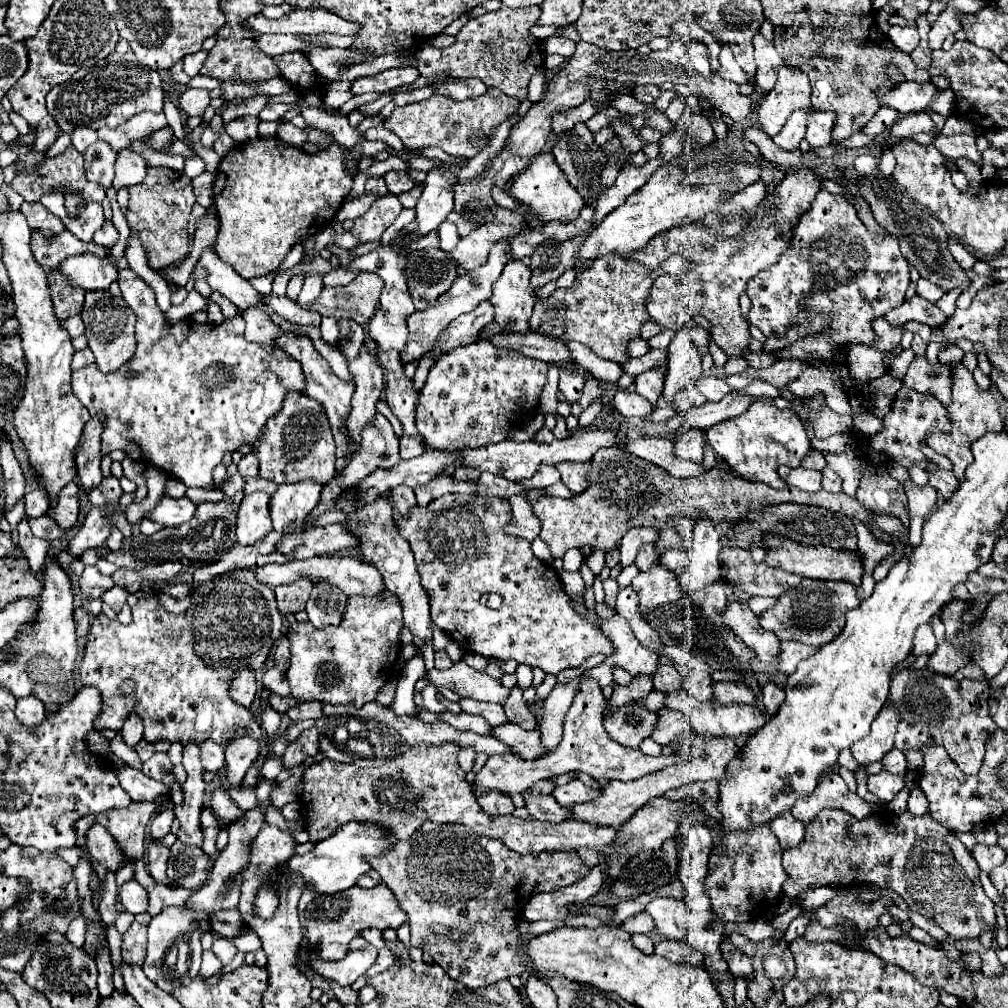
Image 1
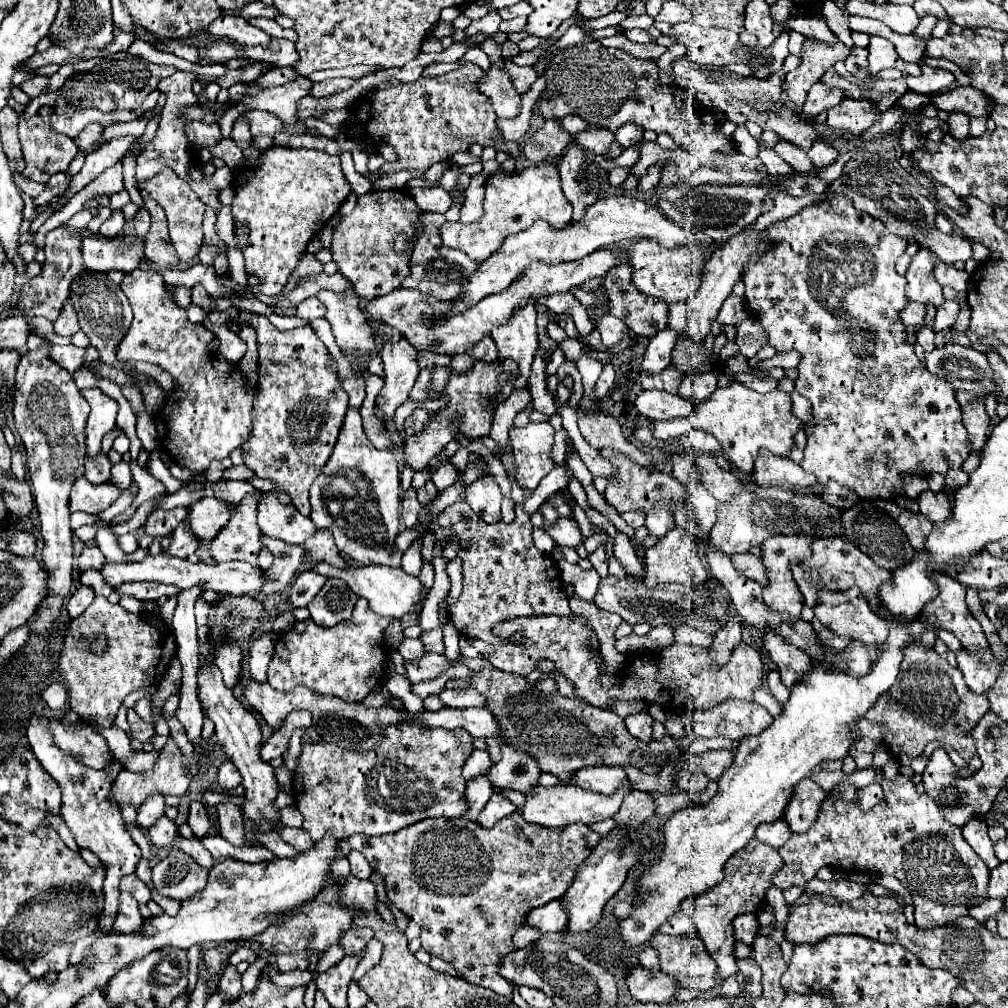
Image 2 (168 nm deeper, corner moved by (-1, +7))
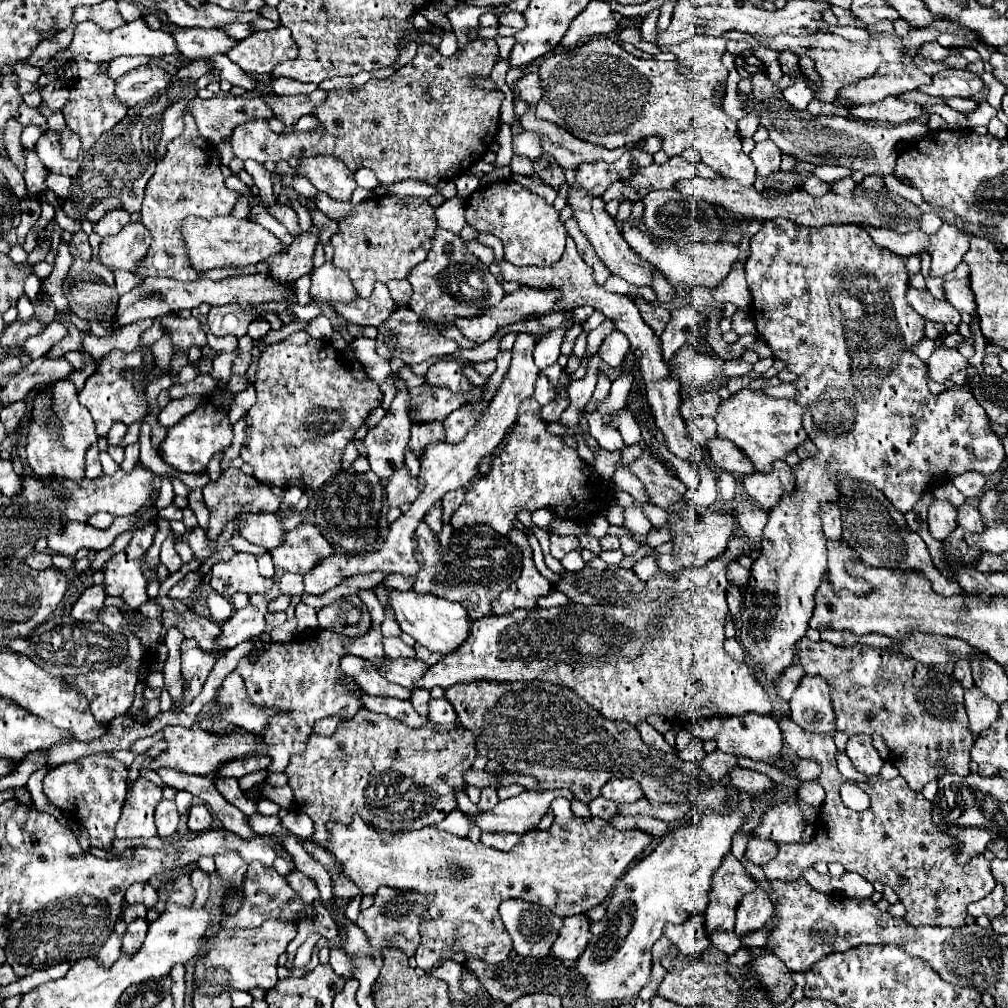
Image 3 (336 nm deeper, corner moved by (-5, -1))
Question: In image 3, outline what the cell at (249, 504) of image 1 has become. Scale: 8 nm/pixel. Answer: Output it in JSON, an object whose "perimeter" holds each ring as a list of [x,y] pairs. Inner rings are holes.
{"perimeter":[[[235,552],[229,562],[221,560],[211,568],[211,586],[215,592],[231,598],[235,592],[255,594],[267,592],[273,580],[267,580],[257,570],[257,558],[247,552]]]}

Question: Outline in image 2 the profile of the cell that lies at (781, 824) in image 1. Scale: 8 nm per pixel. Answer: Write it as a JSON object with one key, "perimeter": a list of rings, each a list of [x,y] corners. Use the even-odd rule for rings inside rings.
{"perimeter":[[[777,820],[777,822],[769,822],[765,826],[759,826],[757,828],[757,834],[755,834],[755,838],[759,842],[769,844],[771,848],[781,848],[789,840],[789,836],[791,836],[789,826],[783,820]]]}

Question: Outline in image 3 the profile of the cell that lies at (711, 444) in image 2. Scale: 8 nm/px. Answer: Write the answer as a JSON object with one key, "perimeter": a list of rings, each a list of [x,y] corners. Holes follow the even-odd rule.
{"perimeter":[[[713,438],[707,444],[707,454],[713,466],[725,470],[725,472],[733,472],[733,474],[751,474],[753,466],[749,466],[749,462],[745,462],[745,454],[741,454],[741,450],[737,450],[737,446],[733,446],[731,442]]]}

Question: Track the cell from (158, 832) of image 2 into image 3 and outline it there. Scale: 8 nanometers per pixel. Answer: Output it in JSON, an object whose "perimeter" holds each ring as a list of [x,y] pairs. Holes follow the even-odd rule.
{"perimeter":[[[161,800],[157,810],[155,810],[157,834],[161,838],[169,838],[177,830],[177,824],[179,824],[179,814],[177,814],[175,802],[173,800]]]}

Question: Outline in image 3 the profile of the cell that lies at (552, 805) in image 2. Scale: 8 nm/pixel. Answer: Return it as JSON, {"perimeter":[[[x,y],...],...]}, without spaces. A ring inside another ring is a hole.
{"perimeter":[[[543,790],[543,792],[521,792],[519,796],[513,796],[509,800],[503,800],[499,802],[493,810],[489,812],[483,812],[479,814],[473,822],[481,828],[481,830],[487,830],[487,832],[511,832],[511,834],[525,834],[525,832],[533,832],[533,830],[539,830],[539,824],[543,820],[543,816],[549,812],[551,808],[551,802],[555,798],[567,798],[567,800],[573,800],[573,794],[569,790]]]}

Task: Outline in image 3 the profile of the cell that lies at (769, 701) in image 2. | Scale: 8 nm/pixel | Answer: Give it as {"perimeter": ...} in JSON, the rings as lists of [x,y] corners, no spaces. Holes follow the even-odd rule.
{"perimeter":[[[779,716],[777,722],[785,744],[795,756],[821,762],[823,772],[819,782],[827,792],[827,798],[813,824],[815,834],[811,842],[779,844],[777,856],[763,866],[765,876],[771,882],[795,882],[803,876],[805,868],[811,868],[815,862],[839,862],[847,872],[857,872],[867,882],[879,880],[883,886],[891,886],[905,904],[905,920],[909,920],[911,926],[965,926],[967,906],[985,898],[995,888],[991,862],[985,860],[983,854],[975,854],[969,862],[959,864],[957,856],[961,844],[953,836],[937,830],[937,824],[931,820],[933,804],[927,802],[921,792],[913,792],[901,776],[889,782],[877,780],[873,784],[859,784],[859,788],[867,792],[871,806],[863,812],[849,810],[839,796],[839,786],[847,780],[837,770],[837,748],[833,738],[803,730],[791,716]]]}

